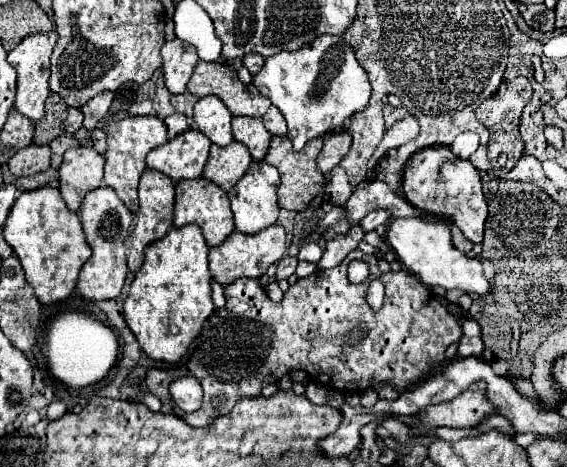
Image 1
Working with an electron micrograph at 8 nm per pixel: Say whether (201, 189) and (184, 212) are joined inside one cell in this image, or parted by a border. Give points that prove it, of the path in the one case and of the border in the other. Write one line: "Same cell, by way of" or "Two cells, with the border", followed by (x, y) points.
Same cell, by way of (180, 209)

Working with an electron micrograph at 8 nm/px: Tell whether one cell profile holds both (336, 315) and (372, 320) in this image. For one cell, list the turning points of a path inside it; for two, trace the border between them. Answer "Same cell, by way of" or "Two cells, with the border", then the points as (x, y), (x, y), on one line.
Same cell, by way of (334, 312)

